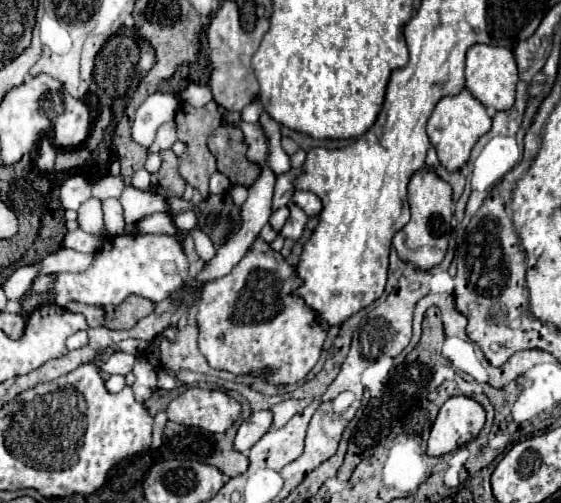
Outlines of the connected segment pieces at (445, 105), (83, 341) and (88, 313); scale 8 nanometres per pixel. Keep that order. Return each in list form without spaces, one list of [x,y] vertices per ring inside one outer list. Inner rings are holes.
[[[461,90],[457,96],[447,96],[435,106],[435,110],[429,118],[429,124],[427,124],[427,134],[429,134],[433,148],[437,150],[439,162],[449,172],[457,172],[461,166],[467,164],[475,142],[483,134],[487,134],[489,128],[491,128],[491,116],[487,114],[485,106],[481,102],[477,102],[467,90]]]
[[[77,332],[77,334],[73,334],[73,336],[67,338],[67,348],[69,350],[77,350],[81,346],[87,346],[87,342],[89,342],[87,332]]]
[[[71,302],[67,304],[67,310],[71,312],[81,312],[89,326],[101,326],[103,320],[105,320],[105,310],[101,306],[89,306],[89,304],[79,304],[79,302]]]

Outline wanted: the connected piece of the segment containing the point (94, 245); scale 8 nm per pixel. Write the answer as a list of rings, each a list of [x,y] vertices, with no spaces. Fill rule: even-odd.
[[[81,228],[75,230],[75,232],[67,232],[65,240],[63,240],[63,246],[65,248],[71,248],[71,250],[77,250],[77,252],[95,252],[101,248],[101,240],[83,232]]]

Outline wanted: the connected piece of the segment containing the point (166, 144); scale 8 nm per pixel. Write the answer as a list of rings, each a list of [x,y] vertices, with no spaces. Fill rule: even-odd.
[[[167,122],[157,130],[157,136],[149,148],[149,152],[161,152],[169,150],[177,142],[177,132],[175,132],[175,122]]]

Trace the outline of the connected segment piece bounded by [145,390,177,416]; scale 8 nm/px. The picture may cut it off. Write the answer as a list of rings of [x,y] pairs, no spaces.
[[[157,390],[157,392],[145,402],[145,408],[147,408],[147,412],[149,412],[151,416],[155,416],[159,410],[165,410],[167,404],[171,402],[171,398],[175,398],[175,396],[177,396],[177,390],[173,390],[173,392]]]

